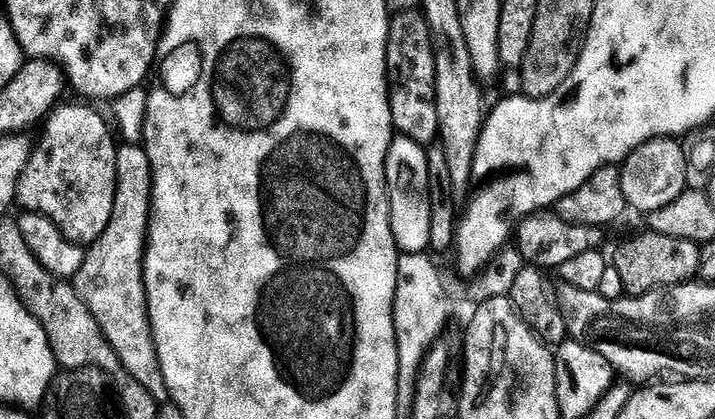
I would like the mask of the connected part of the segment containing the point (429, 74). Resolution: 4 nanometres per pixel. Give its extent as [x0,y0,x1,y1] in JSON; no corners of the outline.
[388,11,440,145]

